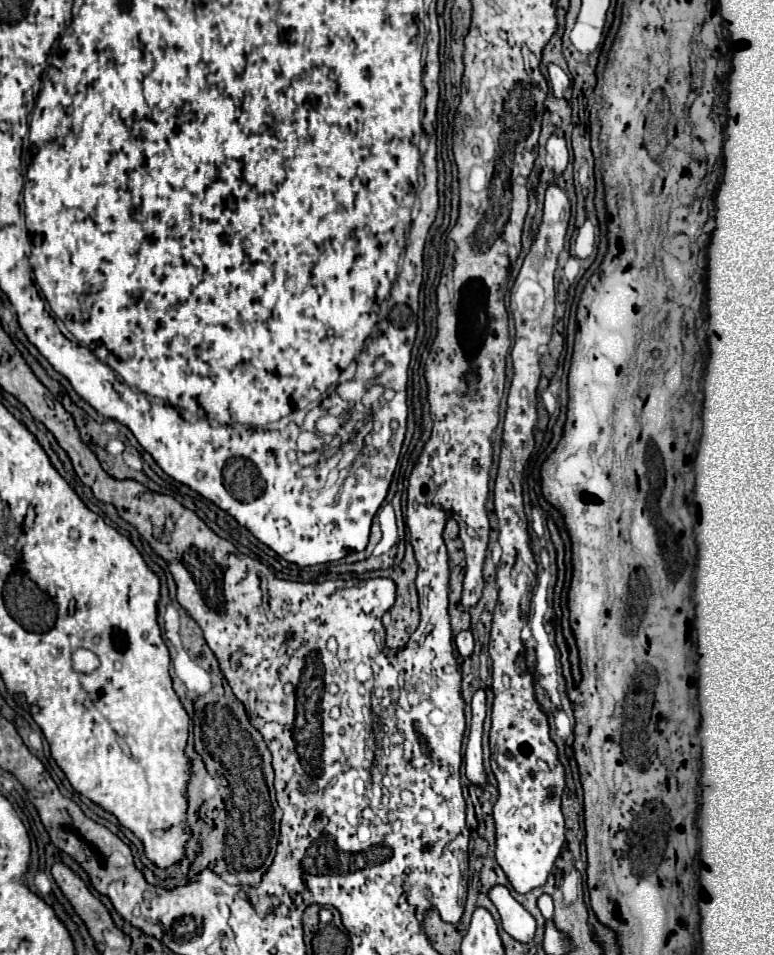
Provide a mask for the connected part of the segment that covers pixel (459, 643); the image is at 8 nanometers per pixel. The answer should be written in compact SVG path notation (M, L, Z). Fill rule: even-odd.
M462 631L462 633L458 633L456 639L454 639L454 643L456 643L458 653L464 655L464 657L470 655L472 649L474 649L474 639L472 639L472 633L470 633L470 631Z

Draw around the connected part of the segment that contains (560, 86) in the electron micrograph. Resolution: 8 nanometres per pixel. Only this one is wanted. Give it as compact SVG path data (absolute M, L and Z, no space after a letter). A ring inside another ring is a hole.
M548 65L548 75L550 75L550 83L554 87L554 95L564 97L564 91L570 87L570 77L558 65Z

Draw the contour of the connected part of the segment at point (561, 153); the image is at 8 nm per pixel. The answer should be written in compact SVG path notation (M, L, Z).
M552 135L548 139L548 145L546 145L546 151L548 155L552 157L552 163L554 163L554 173L562 173L568 165L568 147L566 147L566 139L562 135Z

